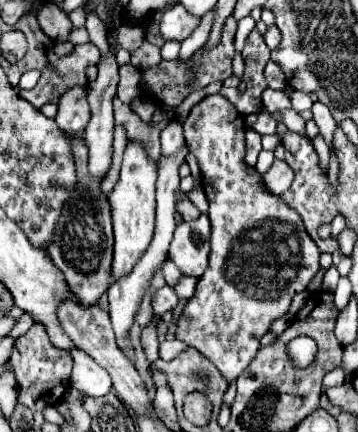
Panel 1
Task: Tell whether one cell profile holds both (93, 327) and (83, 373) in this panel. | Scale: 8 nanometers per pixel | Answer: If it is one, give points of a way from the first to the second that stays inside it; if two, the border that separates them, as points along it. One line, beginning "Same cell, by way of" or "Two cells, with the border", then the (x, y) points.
Two cells, with the border (78, 348), (86, 352), (86, 354), (89, 354), (102, 368), (104, 368), (104, 370), (106, 370), (106, 372), (108, 372), (112, 381), (113, 391)

